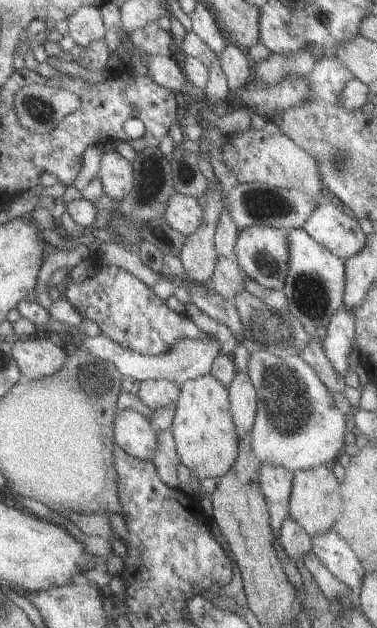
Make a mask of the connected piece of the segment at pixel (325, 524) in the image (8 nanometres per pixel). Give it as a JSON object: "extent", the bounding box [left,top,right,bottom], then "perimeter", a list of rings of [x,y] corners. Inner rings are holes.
{"extent":[288,463,342,538],"perimeter":[[[327,463],[294,472],[288,500],[288,515],[290,519],[294,520],[294,523],[298,524],[298,528],[305,531],[310,538],[328,531],[340,516],[342,508],[338,486],[339,483],[333,475],[332,467],[329,468]]]}

